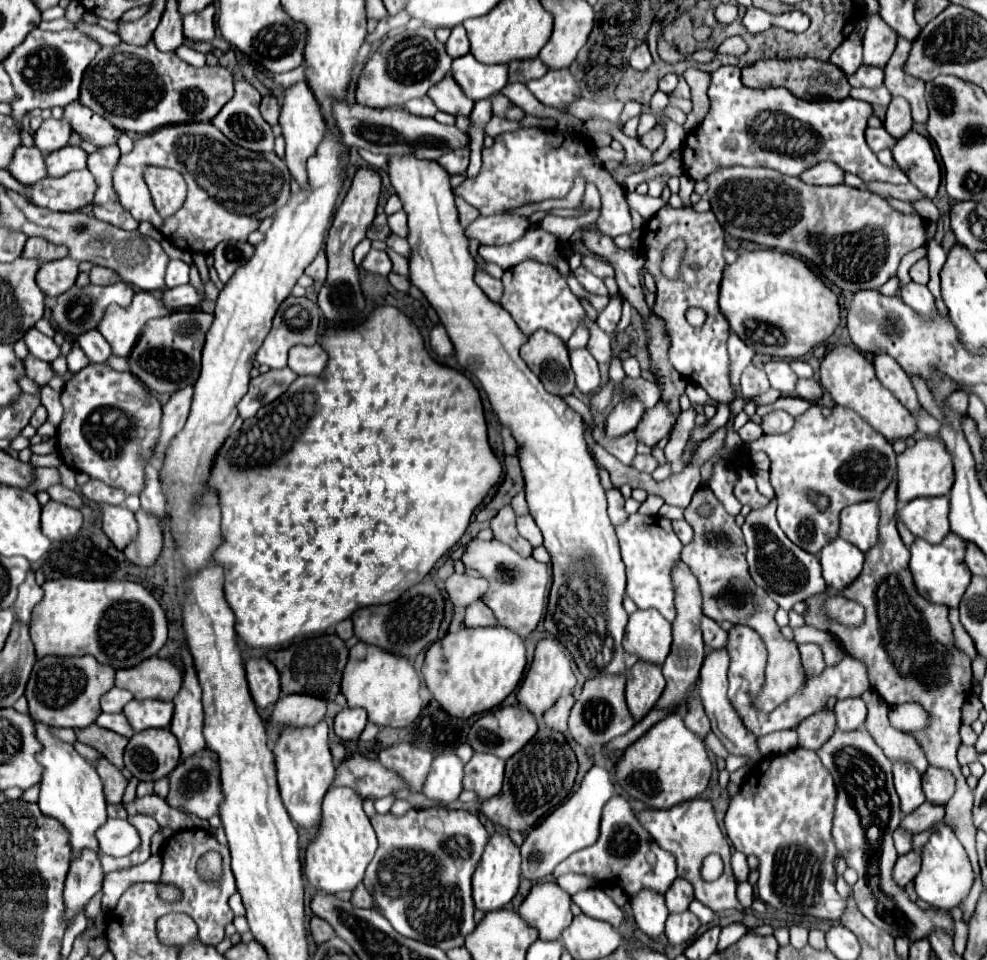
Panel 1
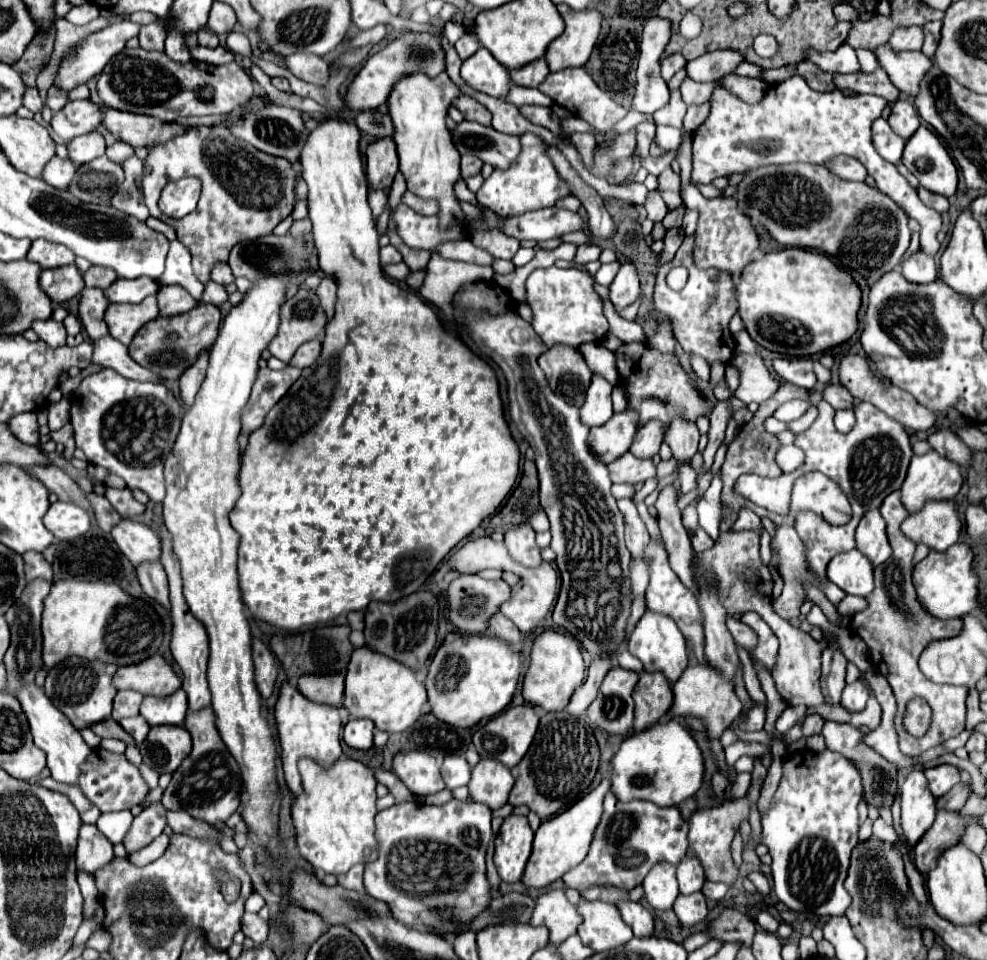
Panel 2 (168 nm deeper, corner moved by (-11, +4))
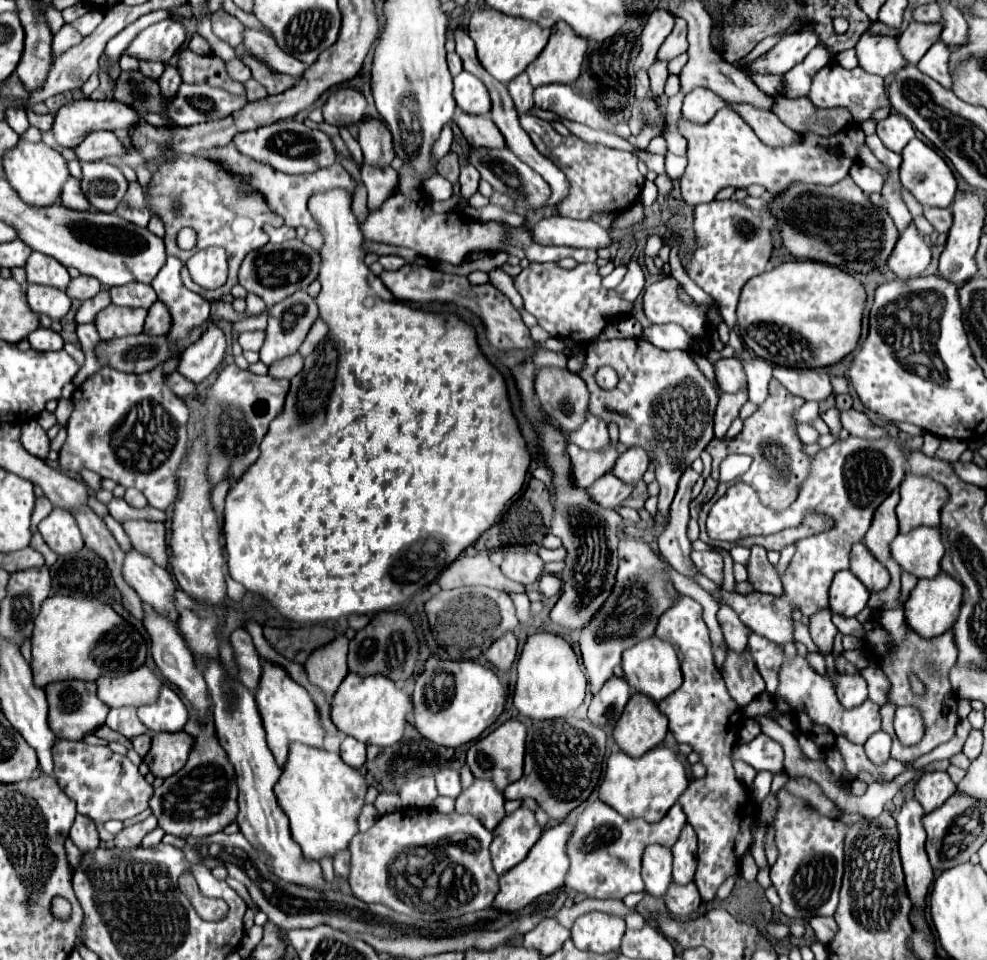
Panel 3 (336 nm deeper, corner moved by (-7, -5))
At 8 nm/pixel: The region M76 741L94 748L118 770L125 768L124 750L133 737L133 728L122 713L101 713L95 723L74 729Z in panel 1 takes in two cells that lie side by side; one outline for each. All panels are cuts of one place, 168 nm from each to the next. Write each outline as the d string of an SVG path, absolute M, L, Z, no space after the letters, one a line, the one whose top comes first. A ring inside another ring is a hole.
M101 713L95 719L95 723L101 726L101 728L126 736L128 739L134 735L133 728L130 727L128 720L125 719L122 713Z
M97 723L91 724L86 728L76 728L74 729L74 734L76 741L94 748L107 761L113 763L118 770L125 768L124 750L127 743L129 743L129 739L126 736L101 728Z

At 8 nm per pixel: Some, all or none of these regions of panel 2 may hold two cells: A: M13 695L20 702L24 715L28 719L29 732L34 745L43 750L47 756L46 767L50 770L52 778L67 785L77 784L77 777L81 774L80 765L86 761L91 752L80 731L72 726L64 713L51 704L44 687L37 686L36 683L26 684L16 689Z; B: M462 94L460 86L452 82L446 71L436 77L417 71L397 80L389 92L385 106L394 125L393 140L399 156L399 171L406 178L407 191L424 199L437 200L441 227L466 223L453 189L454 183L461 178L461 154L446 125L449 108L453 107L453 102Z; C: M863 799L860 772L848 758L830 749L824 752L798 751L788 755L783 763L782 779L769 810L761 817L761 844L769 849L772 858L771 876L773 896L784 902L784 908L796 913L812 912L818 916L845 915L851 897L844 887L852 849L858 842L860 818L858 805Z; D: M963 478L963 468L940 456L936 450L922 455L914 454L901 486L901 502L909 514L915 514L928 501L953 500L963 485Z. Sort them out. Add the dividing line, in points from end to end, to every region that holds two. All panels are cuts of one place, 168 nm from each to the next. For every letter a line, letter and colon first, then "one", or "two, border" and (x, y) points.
A: one
B: one
C: one
D: one

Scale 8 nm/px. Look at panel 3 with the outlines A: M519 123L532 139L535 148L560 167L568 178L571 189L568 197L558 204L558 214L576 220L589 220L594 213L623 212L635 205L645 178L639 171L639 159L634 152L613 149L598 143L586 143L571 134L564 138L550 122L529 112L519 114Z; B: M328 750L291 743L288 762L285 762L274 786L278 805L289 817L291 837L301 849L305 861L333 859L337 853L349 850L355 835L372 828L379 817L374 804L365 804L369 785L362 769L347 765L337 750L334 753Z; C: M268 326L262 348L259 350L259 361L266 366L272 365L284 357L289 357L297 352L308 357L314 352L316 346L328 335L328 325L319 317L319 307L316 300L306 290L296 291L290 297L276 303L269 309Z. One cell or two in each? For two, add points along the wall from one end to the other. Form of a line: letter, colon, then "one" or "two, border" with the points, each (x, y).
A: one
B: two, border (364, 803), (357, 816), (359, 831)
C: two, border (318, 316), (309, 328), (297, 351)

